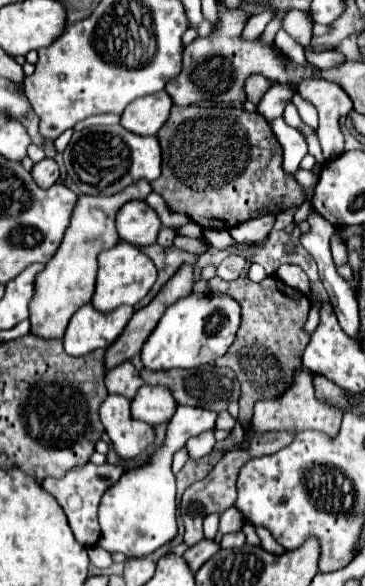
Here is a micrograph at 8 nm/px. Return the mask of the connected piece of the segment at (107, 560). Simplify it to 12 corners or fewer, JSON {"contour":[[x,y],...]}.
{"contour":[[100,546],[88,548],[90,562],[100,570],[112,564],[110,552]]}

